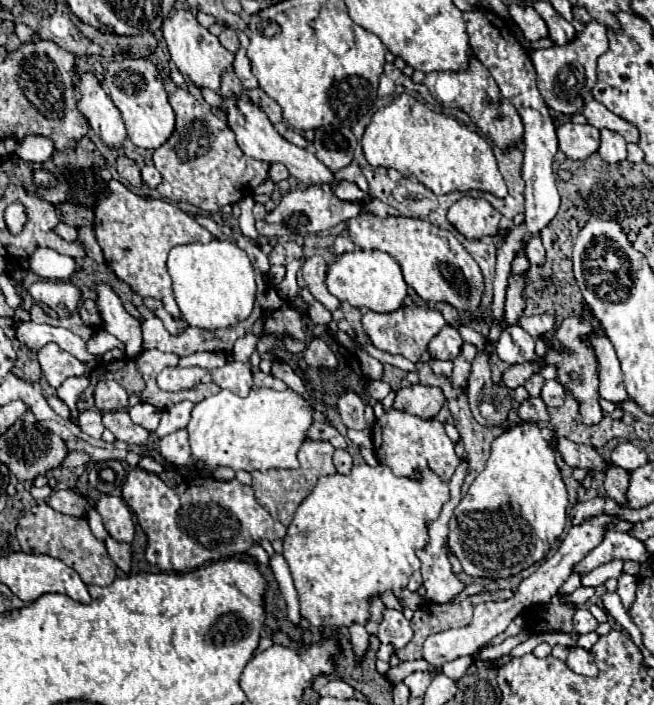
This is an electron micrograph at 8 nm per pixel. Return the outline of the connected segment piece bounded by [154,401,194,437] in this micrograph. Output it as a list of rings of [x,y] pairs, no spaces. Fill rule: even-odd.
[[[180,401],[176,403],[174,407],[170,407],[168,411],[162,413],[162,421],[158,425],[158,429],[154,431],[158,437],[164,437],[172,431],[178,431],[178,429],[184,429],[190,421],[190,411],[192,411],[194,403],[192,401]]]

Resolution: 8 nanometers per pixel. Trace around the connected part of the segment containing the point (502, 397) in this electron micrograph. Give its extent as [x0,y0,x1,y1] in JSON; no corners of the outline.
[468,343,512,429]

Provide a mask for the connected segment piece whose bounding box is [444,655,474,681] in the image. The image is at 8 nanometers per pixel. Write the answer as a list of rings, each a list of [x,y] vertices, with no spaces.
[[[468,655],[468,657],[460,657],[460,659],[454,659],[454,661],[450,661],[450,663],[444,665],[444,673],[446,673],[450,679],[458,681],[458,679],[466,673],[466,669],[468,669],[468,665],[470,665],[472,661],[474,661],[472,655]]]

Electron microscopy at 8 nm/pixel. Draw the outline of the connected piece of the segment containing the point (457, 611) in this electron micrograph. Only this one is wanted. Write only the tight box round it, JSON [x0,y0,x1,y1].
[396,590,513,661]

